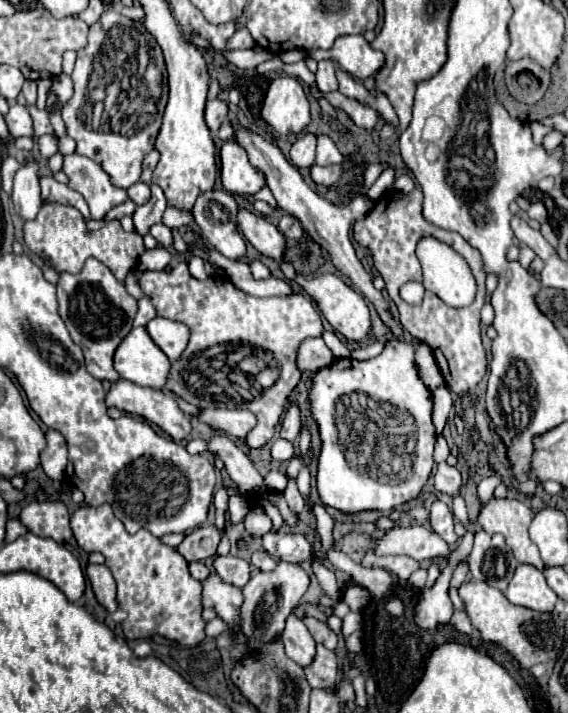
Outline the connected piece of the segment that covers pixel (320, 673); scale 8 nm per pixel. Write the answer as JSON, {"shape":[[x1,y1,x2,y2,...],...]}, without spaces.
{"shape":[[317,645,315,661,305,669,305,677,313,689,333,689,337,683,337,657,323,645]]}

